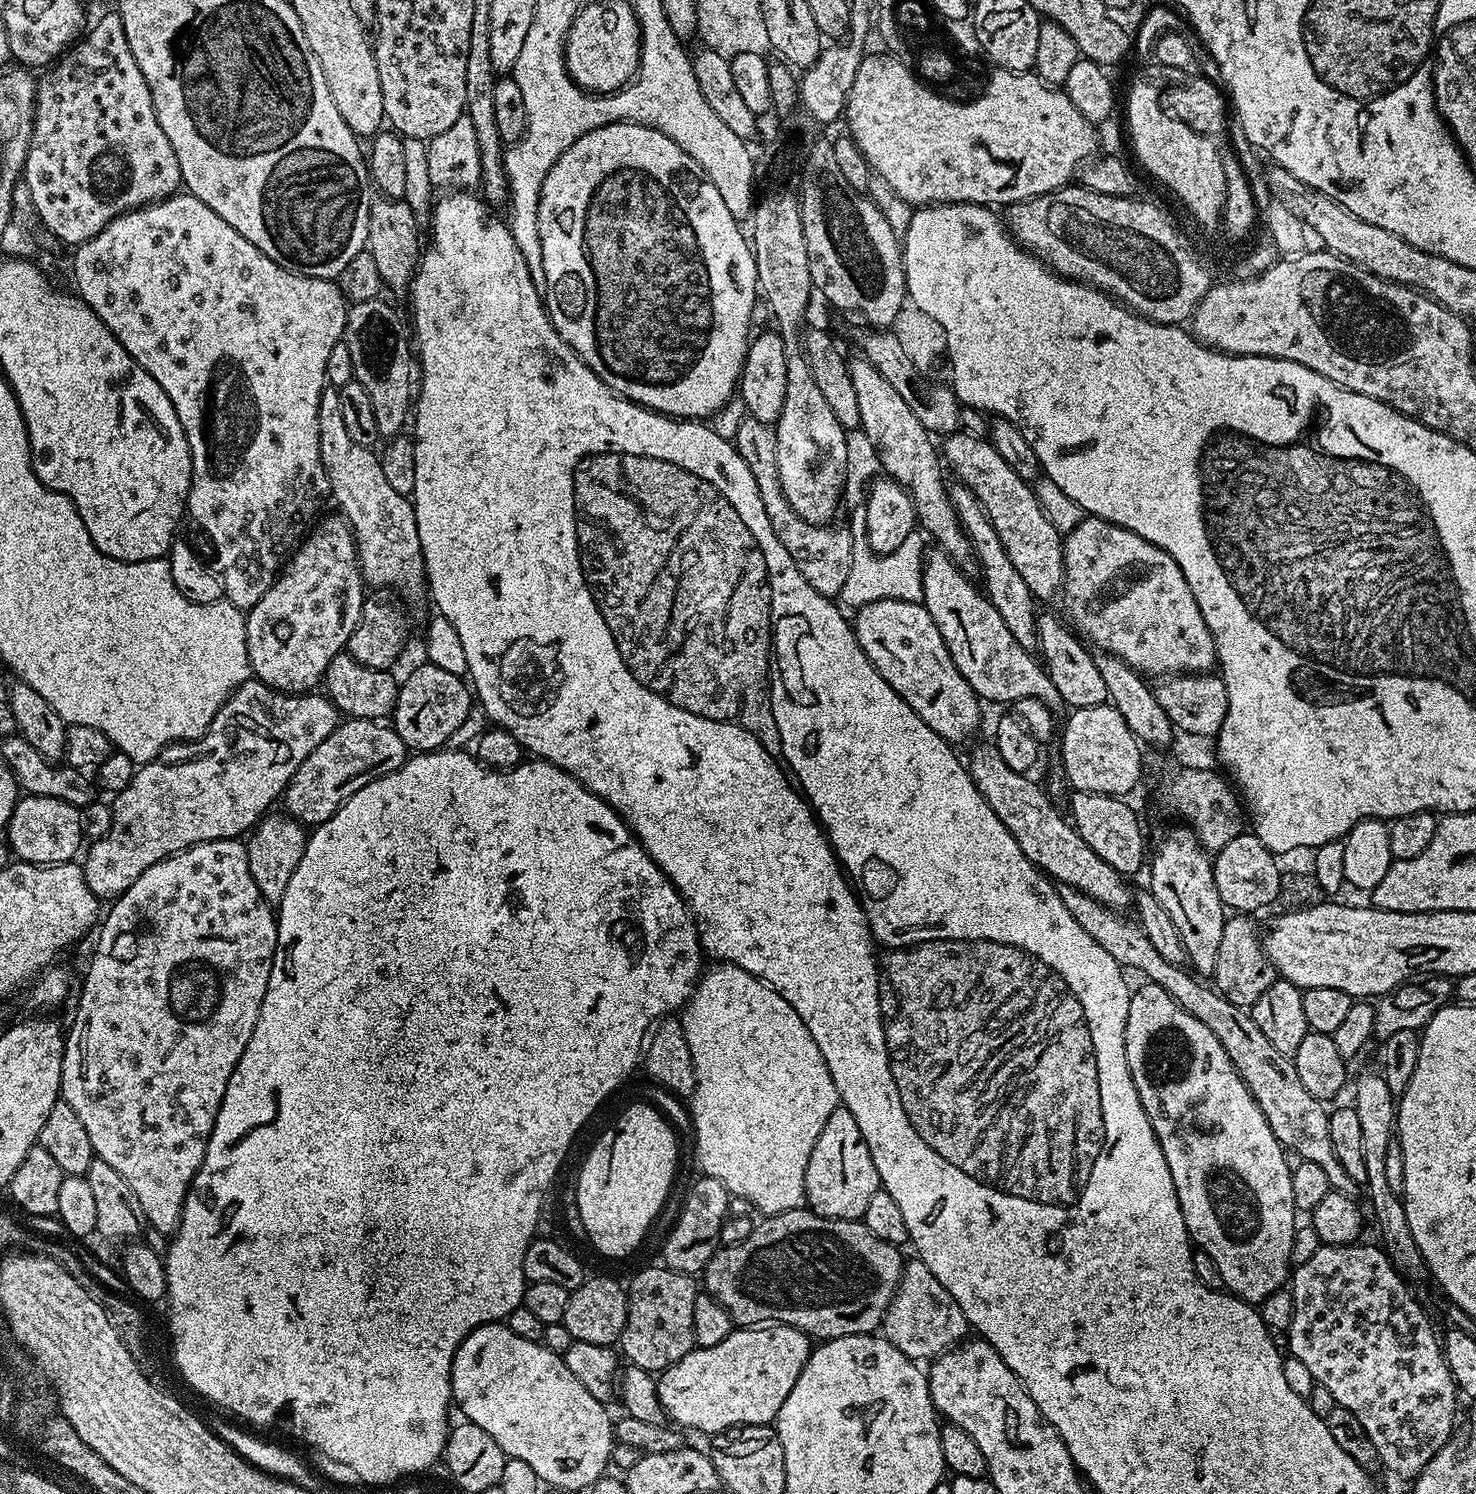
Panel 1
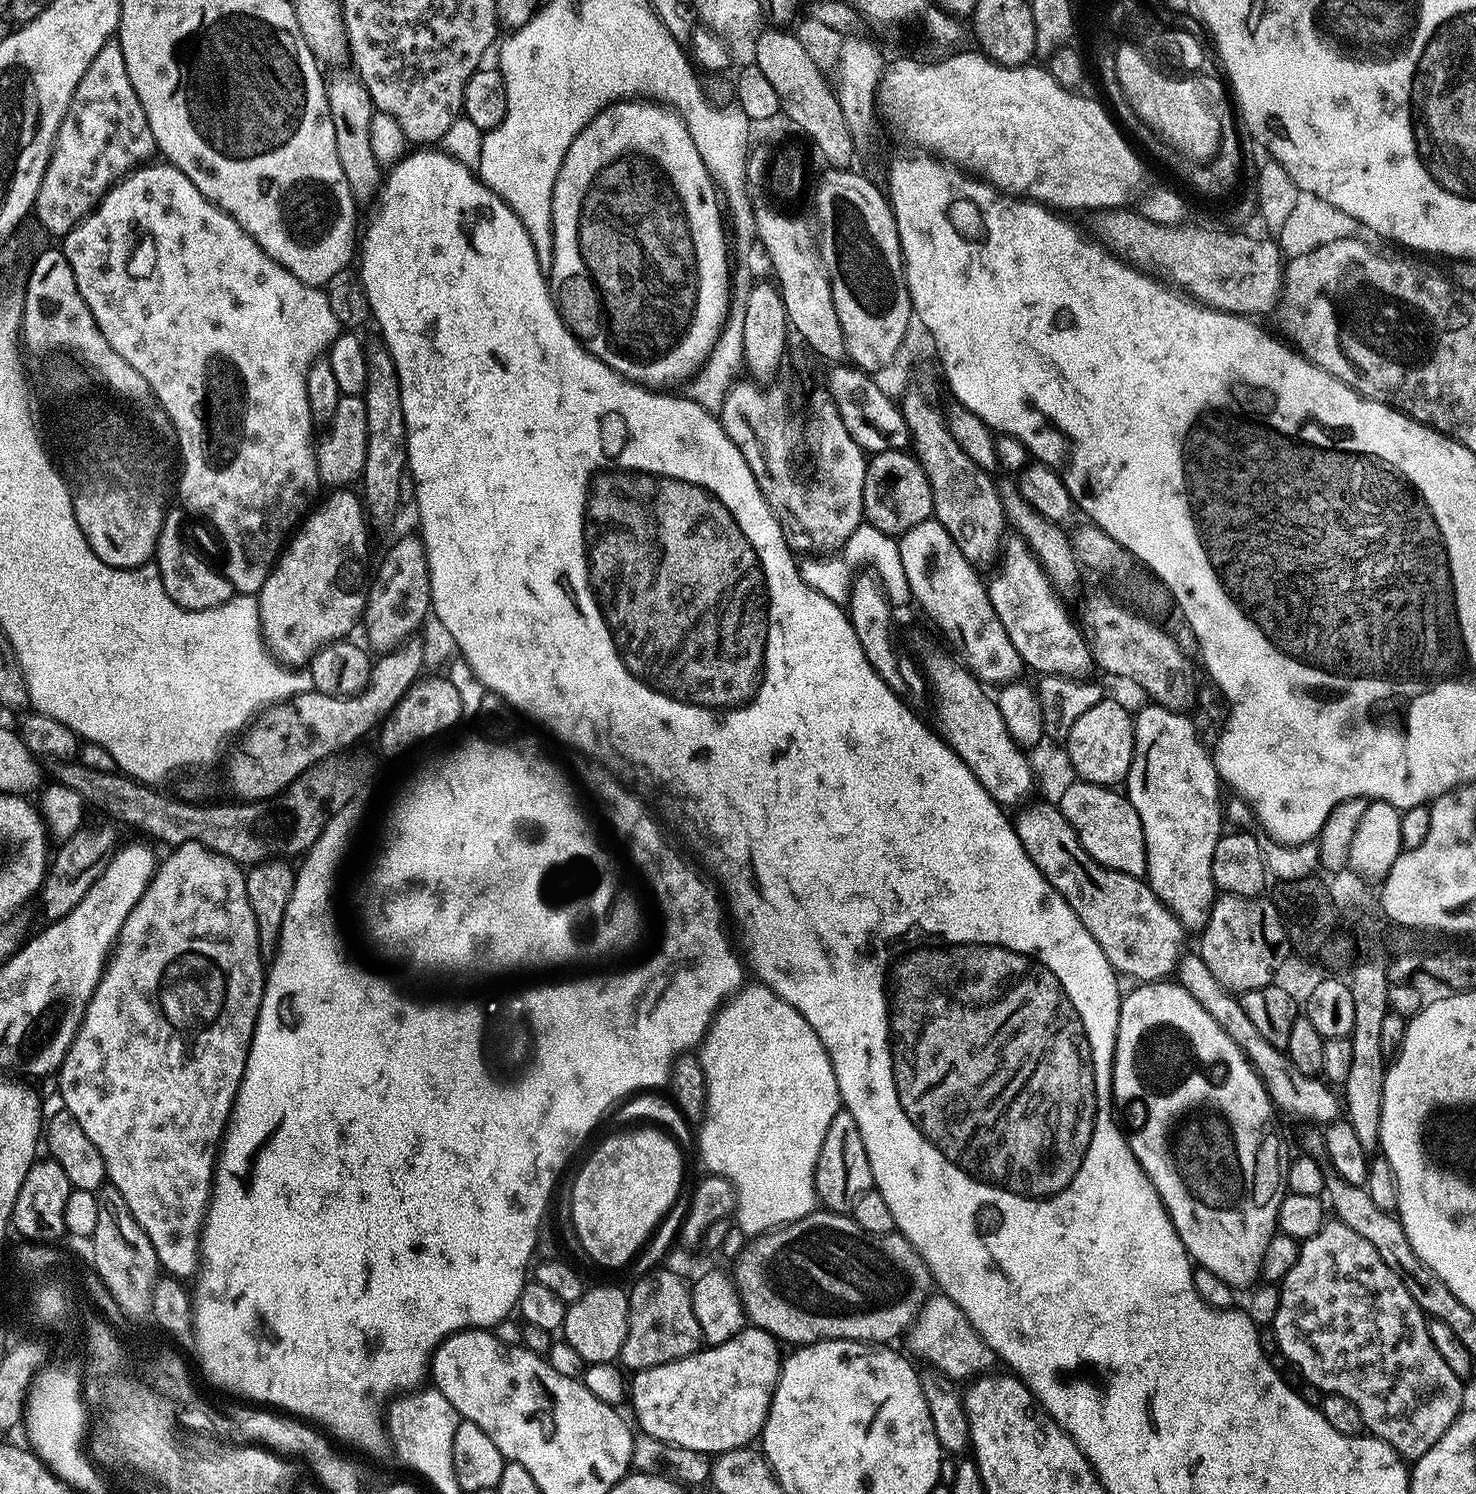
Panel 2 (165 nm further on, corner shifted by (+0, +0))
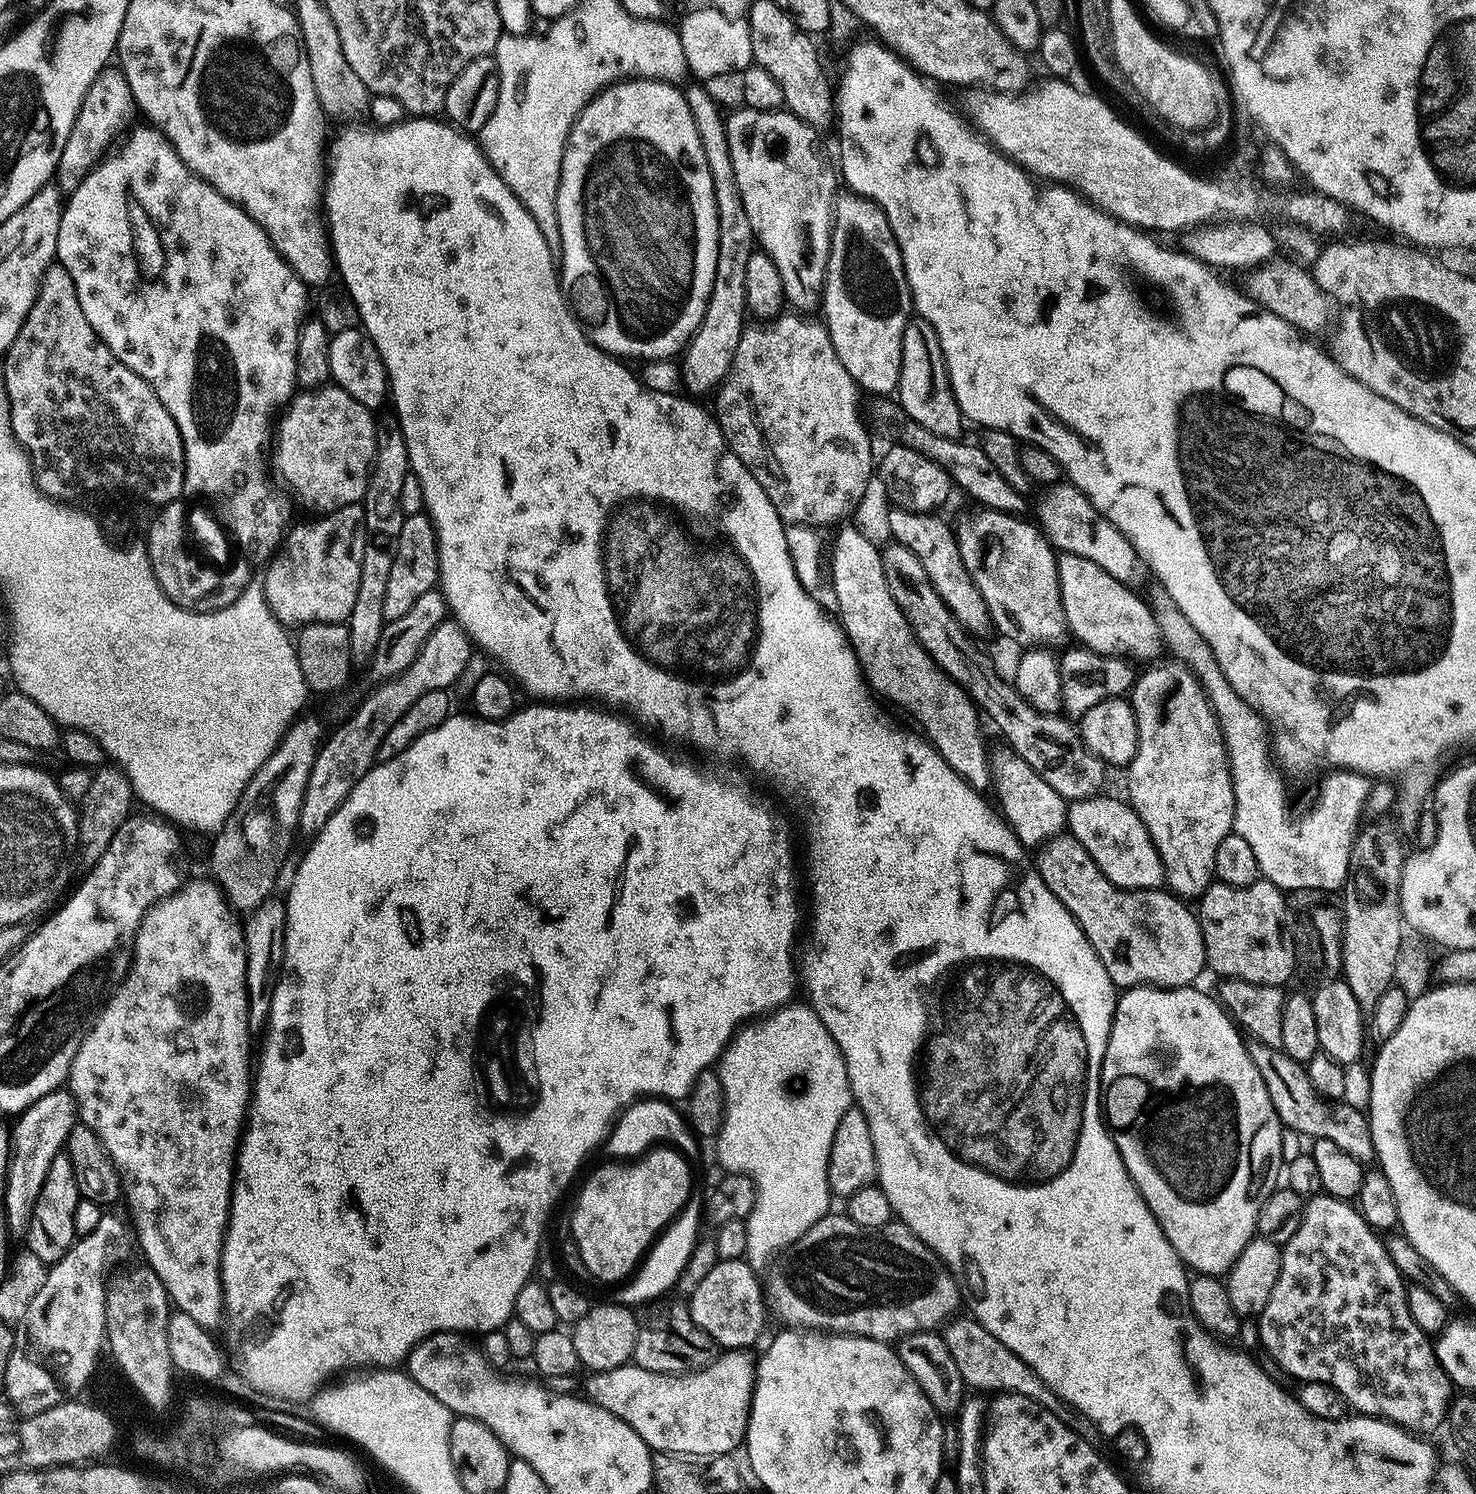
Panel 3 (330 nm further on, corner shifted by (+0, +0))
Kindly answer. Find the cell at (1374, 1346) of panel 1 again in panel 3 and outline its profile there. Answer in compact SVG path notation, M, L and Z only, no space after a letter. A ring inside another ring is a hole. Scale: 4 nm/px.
M1327 1194L1313 1196L1305 1203L1298 1230L1294 1230L1292 1237L1282 1246L1278 1282L1274 1282L1274 1290L1270 1290L1270 1298L1258 1317L1260 1340L1264 1343L1265 1350L1276 1359L1277 1366L1282 1371L1297 1376L1297 1381L1313 1380L1334 1386L1351 1407L1352 1404L1356 1407L1353 1409L1357 1413L1378 1416L1415 1433L1428 1434L1424 1432L1432 1432L1440 1423L1445 1423L1448 1409L1454 1400L1454 1385L1451 1378L1444 1373L1444 1367L1436 1360L1433 1341L1416 1325L1414 1318L1410 1318L1409 1306L1405 1300L1407 1292L1405 1279L1384 1248L1384 1240L1364 1220L1360 1212L1347 1200L1339 1200Z

